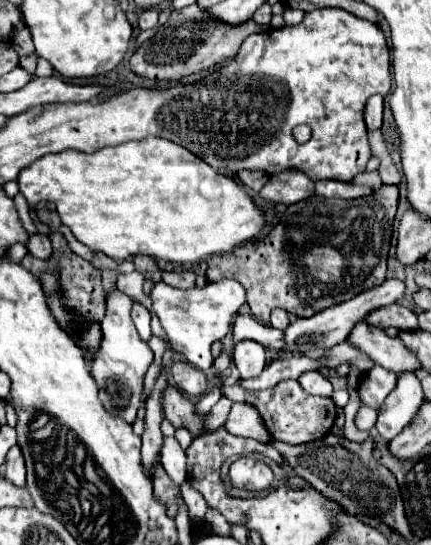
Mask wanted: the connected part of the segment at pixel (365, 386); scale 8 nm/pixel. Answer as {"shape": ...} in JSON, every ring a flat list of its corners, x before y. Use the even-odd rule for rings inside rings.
{"shape":[[375,365,371,371,367,371,357,387,359,397,363,401,363,405,379,409,381,403,385,401,385,397,391,393,391,389,397,383,397,375,391,371,385,371,383,367]]}

